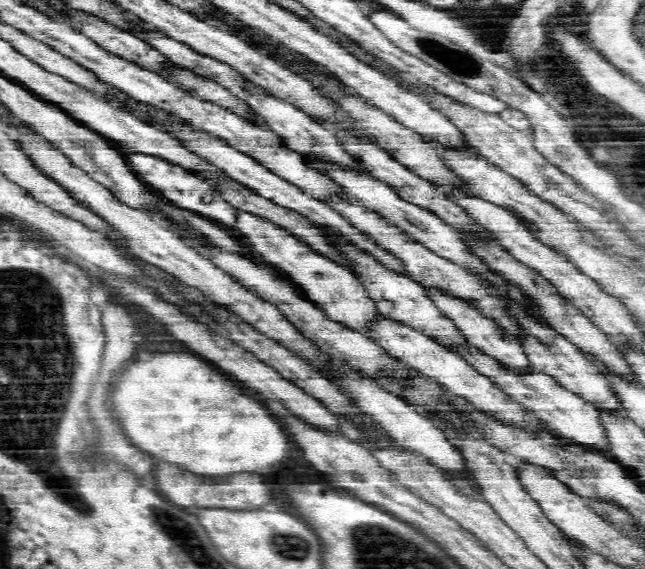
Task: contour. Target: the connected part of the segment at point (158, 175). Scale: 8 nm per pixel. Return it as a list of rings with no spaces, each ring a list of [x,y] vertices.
[[[128,152],[124,155],[128,156],[127,159],[137,175],[146,181],[160,196],[168,198],[171,204],[192,211],[209,220],[222,222],[227,226],[234,227],[237,225],[242,211],[240,211],[240,208],[232,206],[212,182],[206,181],[178,165],[169,163],[167,160],[152,155]]]

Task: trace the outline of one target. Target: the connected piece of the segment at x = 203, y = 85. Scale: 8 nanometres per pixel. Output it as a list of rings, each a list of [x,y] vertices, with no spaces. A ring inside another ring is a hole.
[[[165,56],[158,60],[158,65],[166,79],[182,87],[188,94],[224,108],[252,125],[269,129],[261,114],[256,113],[244,98],[234,95],[234,91],[220,85],[220,82],[198,74],[187,66],[180,66]]]

